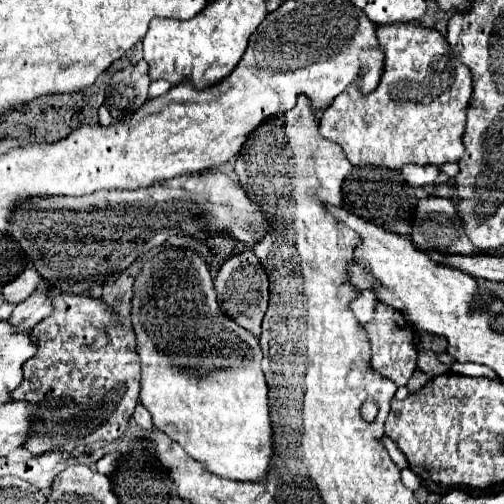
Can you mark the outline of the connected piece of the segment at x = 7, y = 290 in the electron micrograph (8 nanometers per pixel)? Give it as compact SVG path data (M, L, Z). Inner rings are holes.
M26 268L16 280L8 282L4 288L2 288L2 298L4 302L16 306L20 302L24 302L32 292L34 288L40 284L40 276L38 272L34 272L34 268Z

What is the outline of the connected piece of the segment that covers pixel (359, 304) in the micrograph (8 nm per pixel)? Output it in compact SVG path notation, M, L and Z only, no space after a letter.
M362 292L362 296L358 296L358 300L352 300L352 312L354 316L360 322L360 324L366 324L368 318L374 316L374 304L376 304L376 296L374 292Z

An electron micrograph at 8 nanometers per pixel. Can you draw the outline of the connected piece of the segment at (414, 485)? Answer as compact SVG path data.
M406 468L406 470L402 470L402 484L406 486L406 488L410 488L410 490L418 490L420 488L420 478L410 470L410 468Z

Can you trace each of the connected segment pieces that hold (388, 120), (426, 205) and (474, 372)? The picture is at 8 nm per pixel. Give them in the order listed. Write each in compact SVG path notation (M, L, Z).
M390 24L390 26L378 26L378 40L380 40L380 46L384 50L384 56L386 56L386 66L384 66L384 76L378 84L378 88L370 94L360 94L354 84L350 88L346 88L346 92L342 92L338 96L338 100L334 100L334 104L324 112L324 116L320 118L320 134L326 138L326 140L332 140L336 144L340 144L350 160L350 164L358 166L358 164L374 164L374 166L384 166L384 168L392 168L392 170L398 170L402 168L404 164L418 164L418 166L426 166L426 164L446 164L446 162L458 162L458 156L462 156L462 128L466 128L466 104L470 102L470 92L472 92L472 76L470 76L470 70L458 62L456 56L452 56L448 52L448 44L444 40L444 36L434 30L434 28L424 28L422 24Z
M424 198L416 204L414 218L410 220L412 242L426 250L438 254L474 254L466 232L462 232L462 222L456 218L454 206L448 198Z
M452 364L452 372L456 374L466 374L466 376L488 376L488 378L498 378L490 368L480 366L480 364Z

